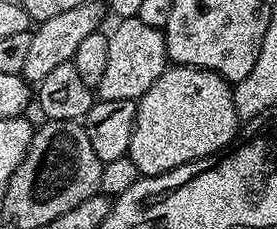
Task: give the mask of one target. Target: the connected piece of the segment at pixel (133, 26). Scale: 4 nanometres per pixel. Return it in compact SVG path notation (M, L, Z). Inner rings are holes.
M126 17L115 23L116 30L108 33L110 52L106 59L106 71L102 74L102 83L94 89L101 101L130 99L137 102L169 68L166 39L161 30L150 27L150 23L142 23L139 17Z

